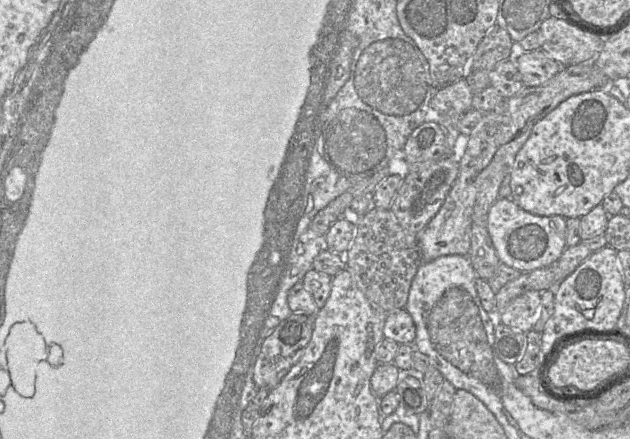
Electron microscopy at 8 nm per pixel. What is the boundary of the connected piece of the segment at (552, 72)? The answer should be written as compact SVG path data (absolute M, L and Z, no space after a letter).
M541 49L523 53L515 64L524 87L539 86L554 77L562 68Z

